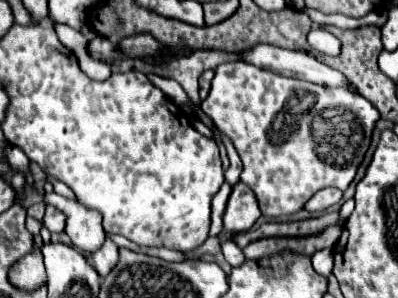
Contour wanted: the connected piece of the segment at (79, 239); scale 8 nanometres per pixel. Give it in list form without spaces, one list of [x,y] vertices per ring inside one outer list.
[[[48,193],[44,201],[66,215],[66,233],[76,249],[94,253],[102,247],[106,233],[102,229],[102,215],[96,209],[88,209],[76,199],[68,199],[56,193]]]

